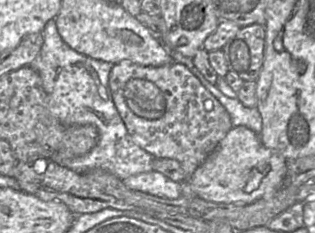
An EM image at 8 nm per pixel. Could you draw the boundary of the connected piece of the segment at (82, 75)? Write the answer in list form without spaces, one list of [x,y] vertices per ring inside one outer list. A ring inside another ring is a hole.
[[[49,20],[43,30],[43,44],[40,52],[29,65],[40,75],[48,95],[50,112],[65,125],[94,125],[99,132],[97,144],[88,153],[75,157],[53,157],[57,164],[77,173],[103,170],[123,181],[123,184],[136,191],[168,198],[181,197],[180,182],[176,182],[161,172],[152,171],[154,157],[136,144],[114,104],[109,87],[109,77],[113,64],[81,54],[61,38],[56,20]]]

